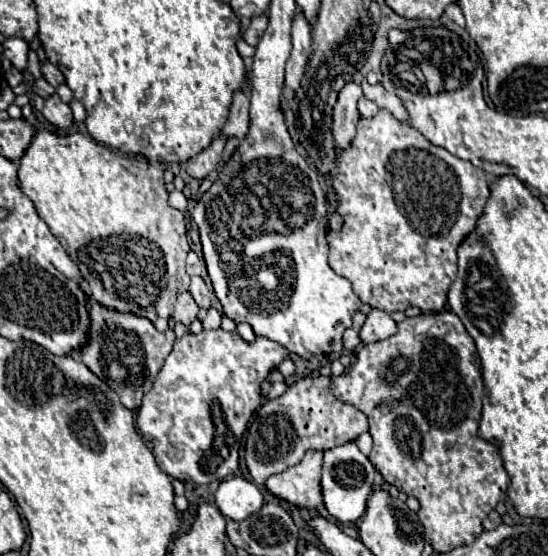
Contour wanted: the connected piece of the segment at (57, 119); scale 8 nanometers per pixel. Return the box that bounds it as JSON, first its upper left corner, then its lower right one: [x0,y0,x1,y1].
[43,93,73,129]

